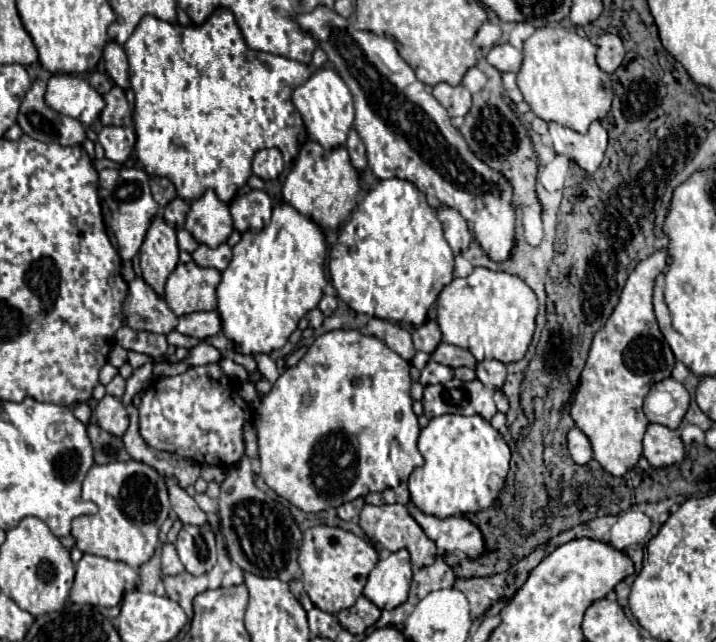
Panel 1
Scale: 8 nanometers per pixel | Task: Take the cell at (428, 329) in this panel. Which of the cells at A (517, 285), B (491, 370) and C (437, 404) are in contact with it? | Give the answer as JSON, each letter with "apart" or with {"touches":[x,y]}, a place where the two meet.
{"A":{"touches":[440,330]},"B":"apart","C":"apart"}

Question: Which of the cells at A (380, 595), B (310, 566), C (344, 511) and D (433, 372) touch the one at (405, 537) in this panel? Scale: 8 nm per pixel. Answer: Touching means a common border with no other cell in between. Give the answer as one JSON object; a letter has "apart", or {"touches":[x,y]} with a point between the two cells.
{"A":{"touches":[407,551]},"B":{"touches":[371,544]},"C":{"touches":[359,512]},"D":"apart"}

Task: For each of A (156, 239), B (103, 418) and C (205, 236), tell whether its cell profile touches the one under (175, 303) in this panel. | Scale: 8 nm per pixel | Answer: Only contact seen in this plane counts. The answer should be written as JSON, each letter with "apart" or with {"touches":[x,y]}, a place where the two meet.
{"A":{"touches":[167,278]},"B":"apart","C":"apart"}

